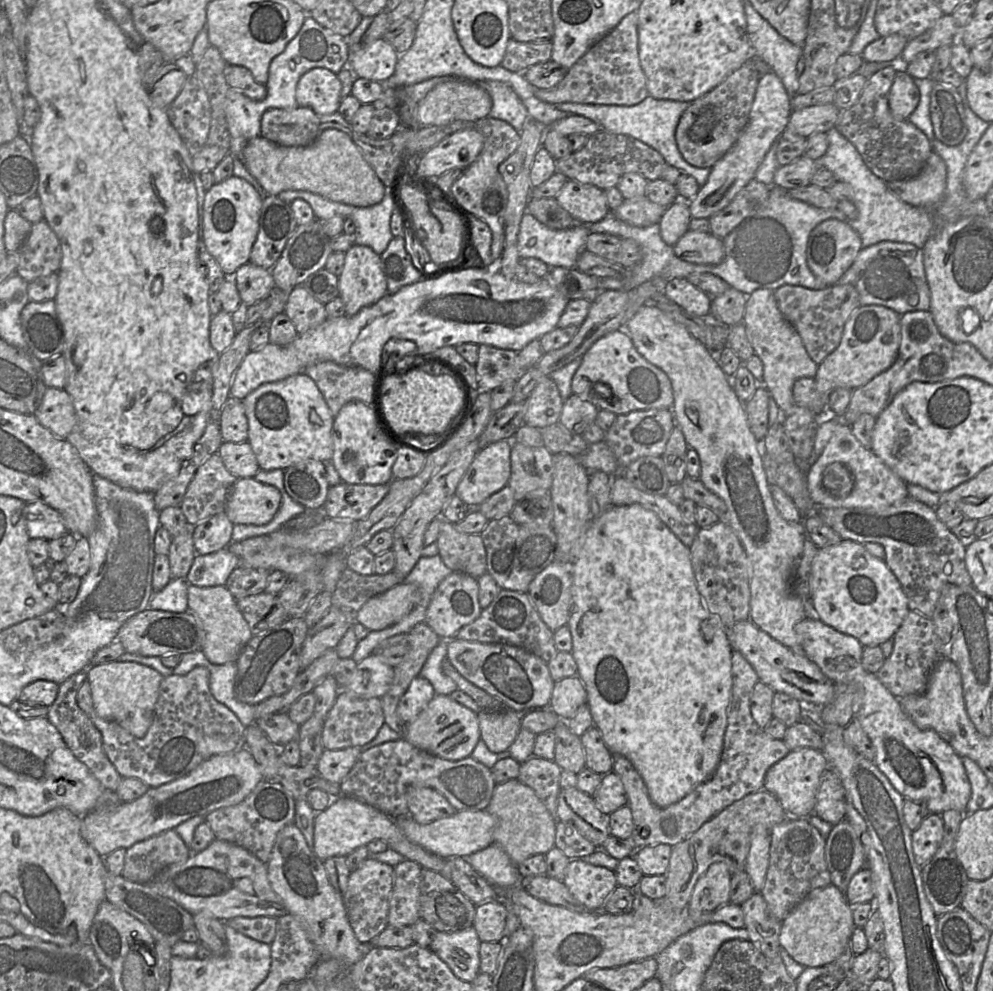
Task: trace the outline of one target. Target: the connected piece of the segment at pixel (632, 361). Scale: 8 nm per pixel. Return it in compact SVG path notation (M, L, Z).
M625 330L606 334L588 349L573 375L571 389L598 410L608 410L615 415L653 408L671 410L674 401L668 376L637 351Z

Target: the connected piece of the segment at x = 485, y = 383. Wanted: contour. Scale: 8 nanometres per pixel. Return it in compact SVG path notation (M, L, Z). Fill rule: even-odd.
M479 345L475 364L480 390L491 391L507 380L517 381L524 373L520 370L518 352L490 345Z

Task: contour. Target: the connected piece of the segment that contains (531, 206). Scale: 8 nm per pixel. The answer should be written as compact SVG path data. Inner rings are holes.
M531 198L526 211L553 230L568 229L577 224L575 219L559 205L555 198Z

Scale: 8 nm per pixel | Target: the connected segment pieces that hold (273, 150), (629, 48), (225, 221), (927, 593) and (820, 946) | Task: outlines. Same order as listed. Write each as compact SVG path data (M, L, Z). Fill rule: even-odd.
M336 129L324 130L310 145L304 147L280 146L262 136L252 138L242 150L242 163L271 196L277 196L287 190L308 191L331 201L356 207L369 207L380 203L385 195L386 186L365 161L359 148L346 133Z
M636 10L629 12L621 22L603 36L570 68L564 79L549 89L534 88L536 97L551 104L579 103L599 105L631 106L640 103L648 95L646 77L640 65L638 50L638 15Z
M235 175L214 184L206 191L204 200L203 241L227 277L233 277L244 264L249 263L252 247L259 232L263 198L246 180Z
M908 496L885 508L818 508L817 513L842 540L883 546L884 562L901 584L910 611L931 619L946 584L972 586L965 564L966 548L938 519L935 508Z
M830 884L811 891L782 921L779 943L805 968L826 966L845 950L855 927L846 895Z

